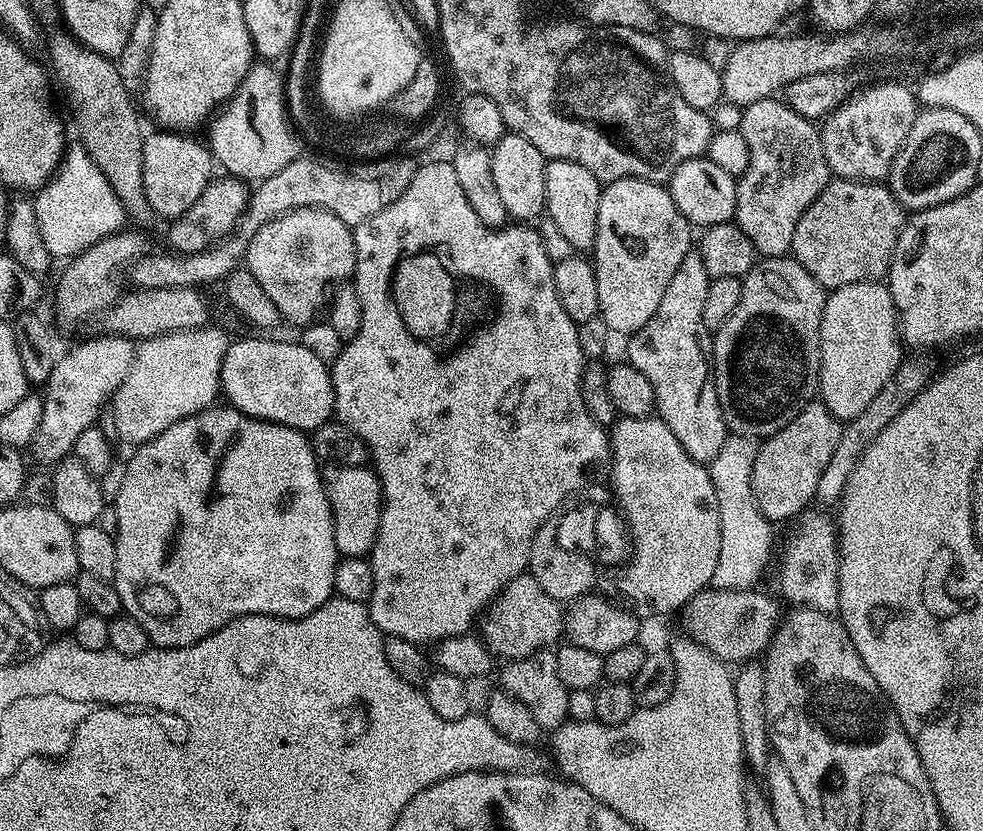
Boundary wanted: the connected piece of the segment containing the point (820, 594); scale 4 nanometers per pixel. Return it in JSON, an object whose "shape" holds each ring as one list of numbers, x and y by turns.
{"shape":[[807,513,800,521,800,528,789,538,786,548,784,550,784,556,782,558,782,564,780,566,780,592,790,602,789,605,816,608,820,612,827,612,829,614,835,613,839,609,840,604,840,552,839,552,839,539,838,530,835,523,832,522,826,514,810,514]]}

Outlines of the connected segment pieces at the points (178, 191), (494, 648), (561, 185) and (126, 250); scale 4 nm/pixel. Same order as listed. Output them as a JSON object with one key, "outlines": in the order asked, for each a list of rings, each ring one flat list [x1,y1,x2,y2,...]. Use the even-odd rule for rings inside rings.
{"outlines":[[[155,130,148,132,144,138,142,150,142,182,145,186,146,198,155,215,162,218,175,218,186,214,194,202,198,202,198,194,206,190,206,186,214,178,214,157,203,143,195,140,195,135,185,134,180,130]],[[521,574,512,579,488,605,479,621,478,632,484,645,497,657,504,656,505,661,521,660,555,645,561,639,564,614,561,601,550,598,550,594,546,594,530,574]],[[550,160,544,165,546,174,546,216,553,220,559,233,572,244,580,254,588,254,595,249,598,230,598,202,602,191,602,182,570,160]],[[140,230,113,232,111,236,94,242,94,246,71,257,65,263,68,265,56,284,57,325,65,324,66,327,72,328,87,316,96,316,99,312,100,315,107,313,122,295,122,289,125,287,123,284,126,284,126,266,131,265,139,256,145,255,144,235,145,233]]]}

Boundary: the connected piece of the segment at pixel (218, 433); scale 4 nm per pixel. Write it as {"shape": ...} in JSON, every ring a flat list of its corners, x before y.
{"shape":[[213,406,193,416,182,418,178,422,174,422,174,426,170,426,170,430,162,430,162,434,158,434,150,442,139,445,139,447,133,451,136,453,129,458,128,465,124,468,124,477,120,480,120,489,116,492,114,507,118,514,118,526,120,530,116,536,118,566,116,567,114,585,118,592,118,598,121,599,122,609,127,612,127,615,136,619,138,626,142,626,142,630,146,630,149,641,157,648,181,648,182,646,190,646,194,642,198,642,202,638,214,634,222,626,226,626,232,620,237,620,240,616,283,616,285,618,308,616,314,610,318,610,318,606,322,606,325,602,332,599,334,595,332,587,334,586,334,570,336,569,336,561,338,559,336,543,334,542,334,522,332,521,330,502,324,493,322,468,312,449,311,439,309,439,305,433,299,432,297,428,282,426,281,424,272,424,268,420,255,420,254,417,242,414,237,408,231,406,223,406,224,408,220,407,221,406]]}

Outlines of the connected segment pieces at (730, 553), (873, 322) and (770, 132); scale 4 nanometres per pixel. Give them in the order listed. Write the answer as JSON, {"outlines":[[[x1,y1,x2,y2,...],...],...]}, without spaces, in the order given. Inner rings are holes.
{"outlines":[[[731,433,708,466,719,508,719,563,714,568,711,583,715,588,753,589,770,560,773,527,758,510,753,496,752,476,757,447,753,437]],[[863,280,831,289,820,323,819,399,841,422,853,420,900,369,902,337,887,283]],[[783,99,759,100,743,109,738,130,746,138,748,165,736,181,734,223,761,257,788,256,798,218,806,214,830,179,824,137,813,121,802,118]]]}

